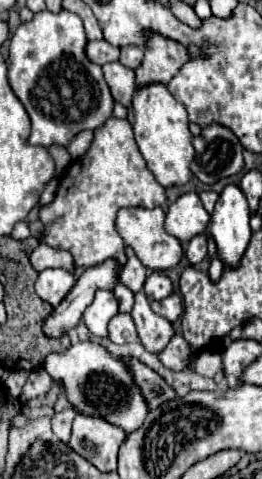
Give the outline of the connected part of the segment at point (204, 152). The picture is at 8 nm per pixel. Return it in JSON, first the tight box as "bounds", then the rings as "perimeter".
{"bounds":[190,124,244,186],"perimeter":[[[222,124],[204,126],[202,134],[192,140],[192,146],[196,156],[190,162],[190,172],[206,186],[234,176],[244,168],[244,148],[234,132]]]}

